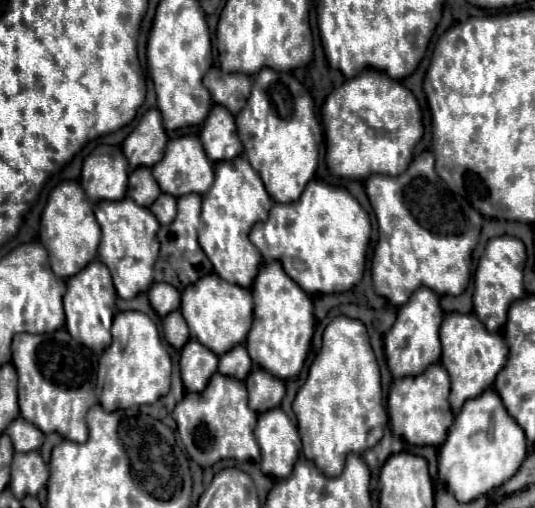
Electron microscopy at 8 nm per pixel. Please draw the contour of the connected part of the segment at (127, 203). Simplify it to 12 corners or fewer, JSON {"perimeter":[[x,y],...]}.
{"perimeter":[[125,197],[97,203],[99,261],[117,295],[153,285],[159,223]]}

